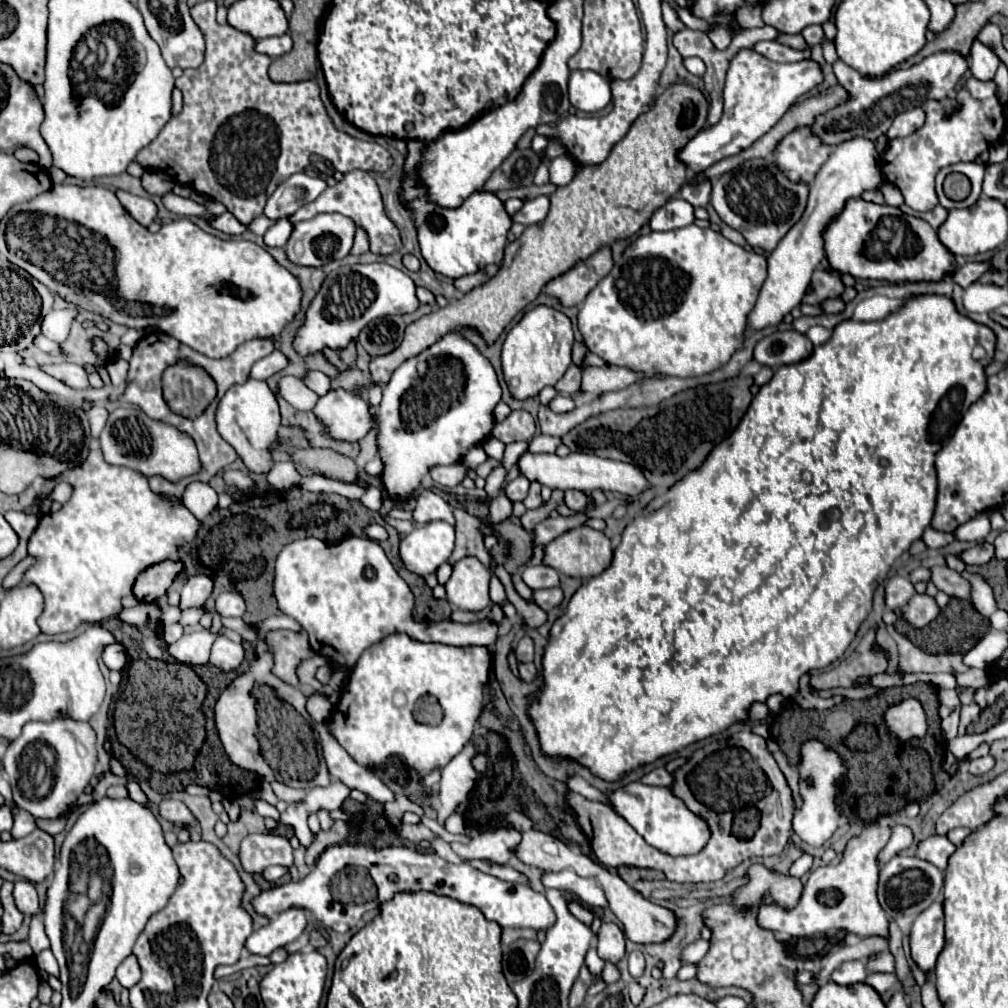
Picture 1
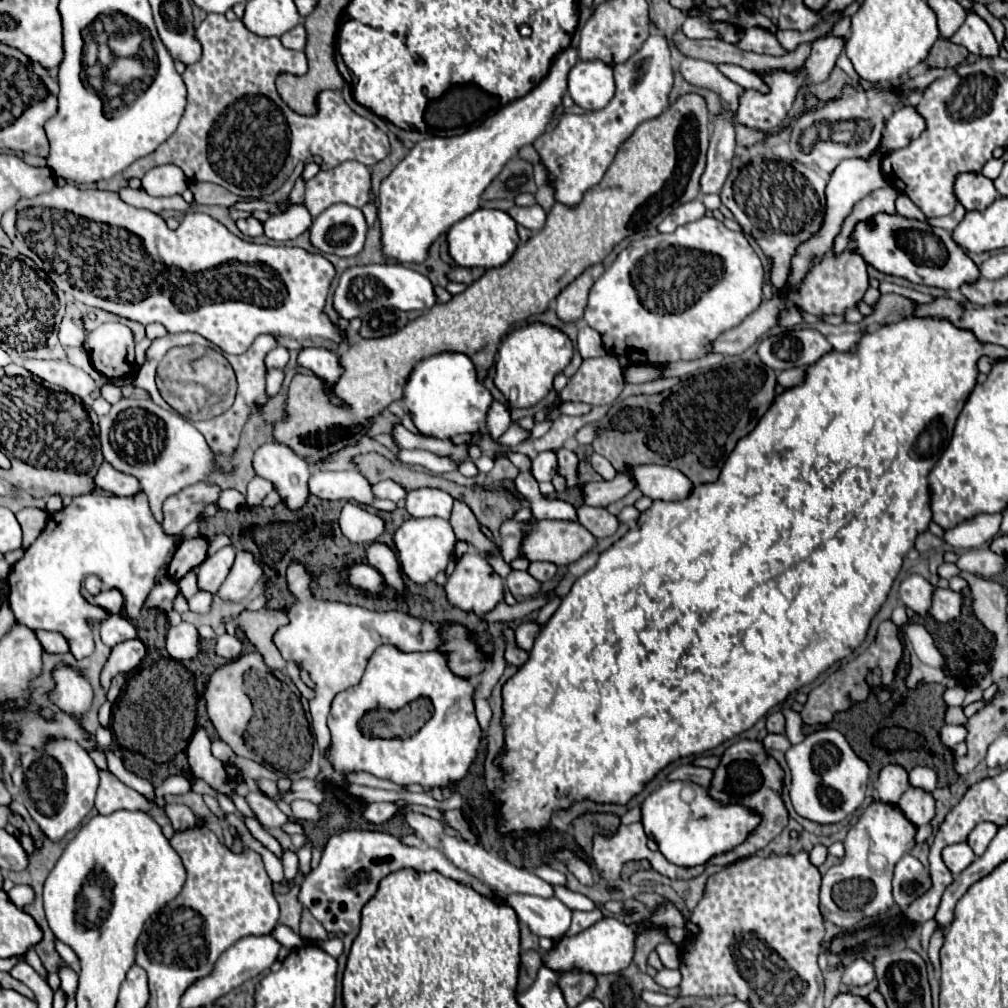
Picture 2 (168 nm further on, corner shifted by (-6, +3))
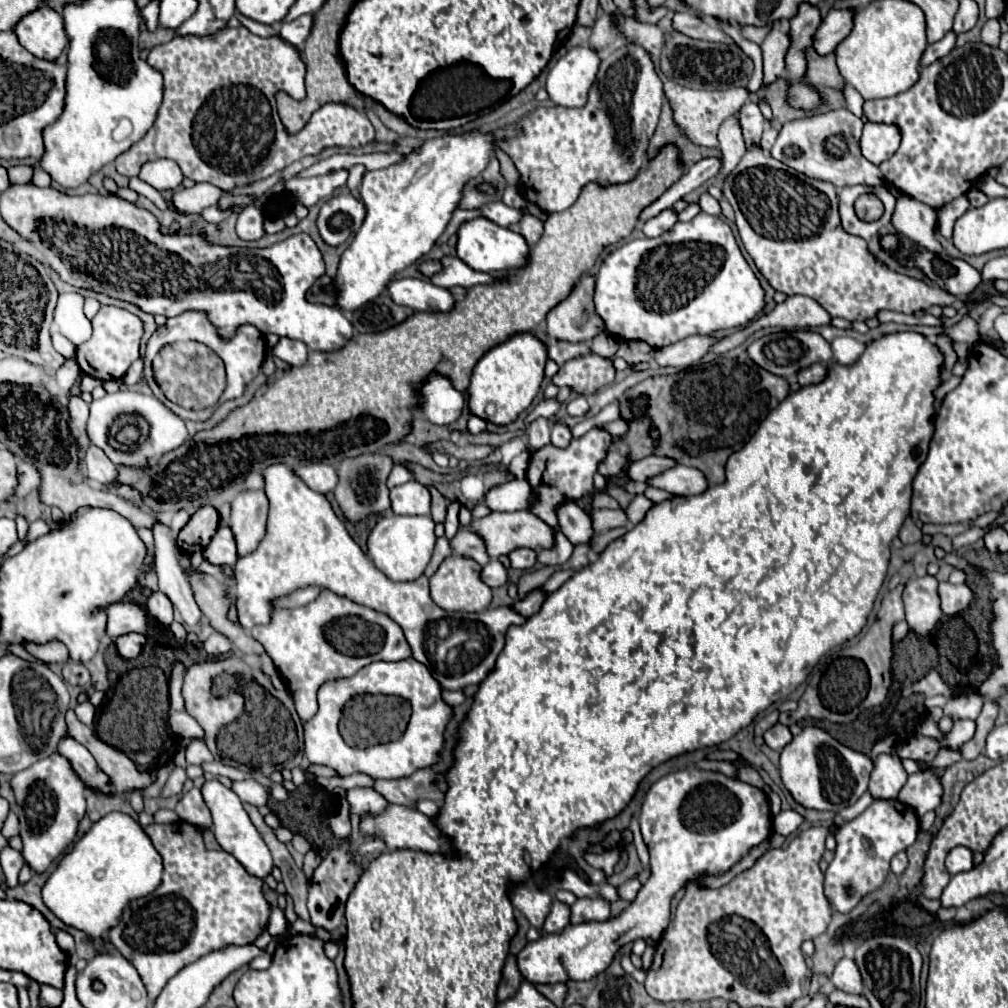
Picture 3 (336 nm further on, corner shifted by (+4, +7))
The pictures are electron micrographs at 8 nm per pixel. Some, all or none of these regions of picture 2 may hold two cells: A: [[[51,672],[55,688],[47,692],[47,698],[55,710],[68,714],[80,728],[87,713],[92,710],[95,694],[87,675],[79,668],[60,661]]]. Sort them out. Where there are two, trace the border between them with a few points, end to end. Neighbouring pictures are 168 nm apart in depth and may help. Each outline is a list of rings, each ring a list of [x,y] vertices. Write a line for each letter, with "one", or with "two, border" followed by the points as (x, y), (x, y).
A: one

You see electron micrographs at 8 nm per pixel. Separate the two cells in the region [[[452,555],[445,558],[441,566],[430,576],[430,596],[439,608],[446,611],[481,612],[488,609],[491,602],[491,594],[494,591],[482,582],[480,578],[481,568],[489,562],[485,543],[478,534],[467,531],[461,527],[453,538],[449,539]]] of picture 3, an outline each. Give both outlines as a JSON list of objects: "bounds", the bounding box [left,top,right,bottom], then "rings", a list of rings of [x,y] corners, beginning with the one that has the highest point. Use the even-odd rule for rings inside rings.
[{"bounds":[449,527,489,567],"rings":[[[461,527],[460,531],[455,533],[453,538],[449,539],[449,545],[452,548],[452,555],[474,560],[482,567],[489,562],[485,543],[478,534],[467,531]]]},{"bounds":[430,555,494,612],"rings":[[[449,555],[441,563],[441,566],[430,576],[430,596],[439,608],[446,611],[481,612],[488,609],[491,602],[491,594],[494,591],[482,582],[480,578],[482,566],[474,560],[457,555]]]}]

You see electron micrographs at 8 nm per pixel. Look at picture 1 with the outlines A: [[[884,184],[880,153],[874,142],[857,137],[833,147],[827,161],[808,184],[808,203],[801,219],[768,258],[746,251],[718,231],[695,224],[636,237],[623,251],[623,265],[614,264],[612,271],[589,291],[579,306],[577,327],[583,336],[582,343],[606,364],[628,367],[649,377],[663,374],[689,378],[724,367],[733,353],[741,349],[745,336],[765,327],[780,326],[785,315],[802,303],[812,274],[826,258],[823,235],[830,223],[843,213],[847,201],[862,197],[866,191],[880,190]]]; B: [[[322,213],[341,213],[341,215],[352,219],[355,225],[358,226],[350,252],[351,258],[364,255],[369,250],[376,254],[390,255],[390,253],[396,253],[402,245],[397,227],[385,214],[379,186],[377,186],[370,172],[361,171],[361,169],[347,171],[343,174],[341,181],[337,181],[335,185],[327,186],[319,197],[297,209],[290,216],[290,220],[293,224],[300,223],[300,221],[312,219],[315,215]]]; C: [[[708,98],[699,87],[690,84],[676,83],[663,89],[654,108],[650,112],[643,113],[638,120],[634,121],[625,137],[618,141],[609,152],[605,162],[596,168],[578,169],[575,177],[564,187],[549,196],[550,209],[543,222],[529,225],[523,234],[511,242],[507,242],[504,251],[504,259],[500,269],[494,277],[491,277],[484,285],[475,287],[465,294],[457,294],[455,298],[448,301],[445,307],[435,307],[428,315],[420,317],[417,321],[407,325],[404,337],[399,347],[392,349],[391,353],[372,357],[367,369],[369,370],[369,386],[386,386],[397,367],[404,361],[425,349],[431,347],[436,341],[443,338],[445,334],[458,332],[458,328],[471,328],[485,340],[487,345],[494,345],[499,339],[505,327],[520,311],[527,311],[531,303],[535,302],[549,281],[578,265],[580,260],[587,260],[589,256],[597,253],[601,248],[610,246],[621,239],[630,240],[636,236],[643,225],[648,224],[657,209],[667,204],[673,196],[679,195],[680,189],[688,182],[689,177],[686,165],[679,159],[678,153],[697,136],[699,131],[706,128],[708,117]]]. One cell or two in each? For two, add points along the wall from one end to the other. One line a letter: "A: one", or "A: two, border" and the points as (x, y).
A: two, border (767, 258), (767, 274), (759, 289), (754, 305), (746, 317), (745, 331), (747, 334)
B: two, border (358, 226), (361, 226), (366, 232), (370, 249)
C: one

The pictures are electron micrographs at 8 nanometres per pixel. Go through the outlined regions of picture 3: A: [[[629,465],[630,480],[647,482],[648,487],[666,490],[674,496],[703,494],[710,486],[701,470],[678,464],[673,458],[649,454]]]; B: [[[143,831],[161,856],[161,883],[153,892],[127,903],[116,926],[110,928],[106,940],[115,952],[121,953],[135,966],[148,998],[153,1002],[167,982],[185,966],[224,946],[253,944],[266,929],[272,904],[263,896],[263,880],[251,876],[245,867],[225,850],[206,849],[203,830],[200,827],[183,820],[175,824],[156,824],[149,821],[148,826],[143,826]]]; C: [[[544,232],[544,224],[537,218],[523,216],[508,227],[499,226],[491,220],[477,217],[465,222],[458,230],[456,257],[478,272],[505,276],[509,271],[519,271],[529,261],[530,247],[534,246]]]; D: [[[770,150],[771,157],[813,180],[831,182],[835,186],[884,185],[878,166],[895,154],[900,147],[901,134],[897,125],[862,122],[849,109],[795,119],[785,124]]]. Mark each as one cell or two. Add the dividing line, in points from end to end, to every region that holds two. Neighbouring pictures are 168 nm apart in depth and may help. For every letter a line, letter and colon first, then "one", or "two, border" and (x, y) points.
A: two, border (678, 465), (670, 467), (646, 481)
B: one
C: two, border (507, 227), (518, 233), (530, 246)
D: two, border (864, 124), (859, 138), (860, 153), (877, 167)

